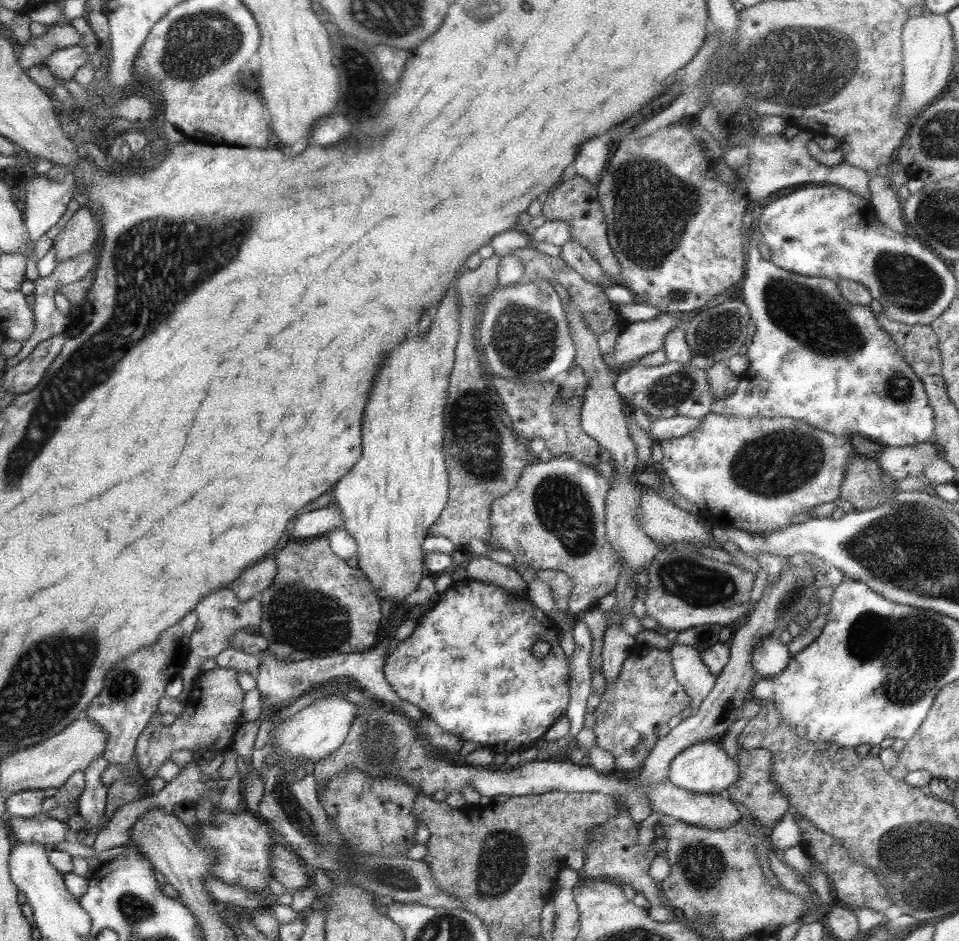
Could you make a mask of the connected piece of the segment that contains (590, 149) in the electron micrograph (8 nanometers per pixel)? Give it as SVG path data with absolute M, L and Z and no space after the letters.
M609 133L587 140L573 159L575 172L581 178L588 180L591 186L596 187L603 176L607 161L607 144L610 142Z

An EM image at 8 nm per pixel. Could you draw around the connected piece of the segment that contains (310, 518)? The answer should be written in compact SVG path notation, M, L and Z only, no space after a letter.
M329 504L311 512L299 512L289 532L294 539L311 540L325 536L337 527L340 528L340 512L333 504Z

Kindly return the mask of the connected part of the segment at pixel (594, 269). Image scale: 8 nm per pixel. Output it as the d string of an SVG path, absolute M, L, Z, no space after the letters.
M569 240L560 246L561 251L558 256L577 274L583 277L583 280L590 283L600 284L601 279L605 278L604 272L597 264L597 261L576 242Z

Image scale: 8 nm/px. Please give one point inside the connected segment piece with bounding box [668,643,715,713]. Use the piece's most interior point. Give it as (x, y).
(689, 672)

